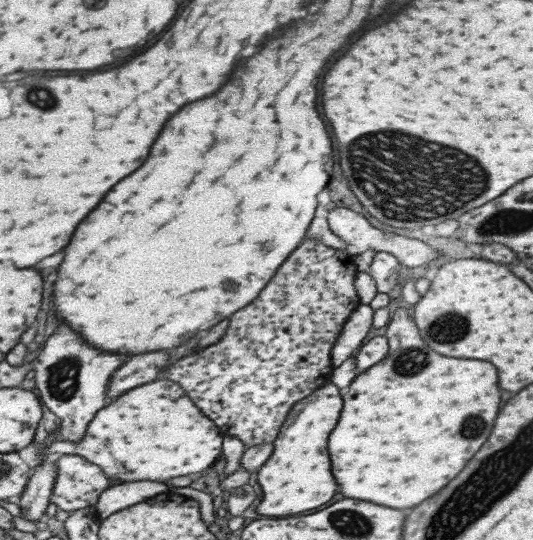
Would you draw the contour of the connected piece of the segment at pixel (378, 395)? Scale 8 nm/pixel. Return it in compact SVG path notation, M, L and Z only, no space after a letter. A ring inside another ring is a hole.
M397 308L390 322L386 323L384 336L387 338L387 353L382 360L370 366L370 370L360 372L350 384L346 394L342 396L344 406L340 410L340 420L336 424L336 428L330 432L328 436L328 458L332 464L332 476L340 486L340 494L344 498L360 498L360 500L368 500L380 506L396 506L396 508L412 508L416 504L420 504L422 500L426 500L428 496L436 494L440 488L444 488L462 468L464 464L472 458L472 454L482 446L482 442L488 438L492 422L496 418L498 406L500 406L500 392L496 386L496 368L488 362L478 362L478 360L460 360L460 358L444 358L432 350L428 350L424 346L424 342L420 338L417 326L410 318L410 311Z

